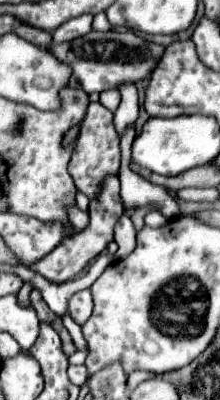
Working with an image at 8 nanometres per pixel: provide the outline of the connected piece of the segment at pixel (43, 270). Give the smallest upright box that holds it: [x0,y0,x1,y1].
[31,175,125,283]

